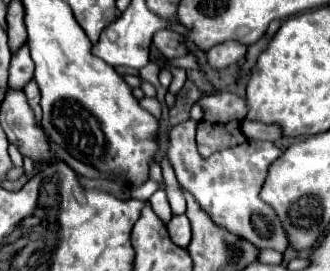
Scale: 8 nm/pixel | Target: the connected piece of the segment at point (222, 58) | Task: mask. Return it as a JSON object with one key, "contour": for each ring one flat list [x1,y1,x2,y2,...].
{"contour":[[237,41,219,43,207,51,207,63,209,63,209,67,221,71,221,69,227,69,229,65,235,65,245,55,245,51,247,51,247,47]]}

